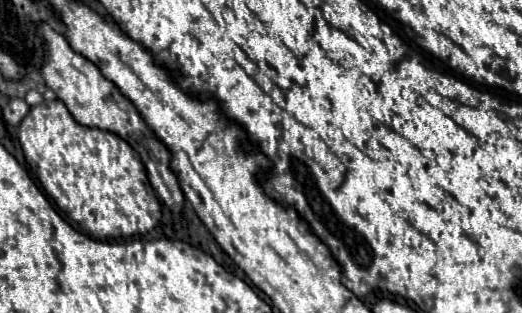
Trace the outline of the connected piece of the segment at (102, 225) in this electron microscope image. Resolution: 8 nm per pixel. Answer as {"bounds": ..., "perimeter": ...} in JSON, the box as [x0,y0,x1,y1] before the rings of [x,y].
{"bounds":[19,99,161,237],"perimeter":[[[59,99],[43,101],[27,113],[27,117],[19,125],[19,141],[25,153],[25,161],[29,169],[41,181],[45,193],[57,203],[61,211],[69,215],[81,229],[85,223],[85,233],[91,237],[129,237],[129,235],[143,235],[151,231],[161,219],[161,201],[153,191],[147,171],[135,153],[135,149],[121,139],[119,135],[103,129],[83,127],[79,125],[71,113],[67,111],[65,103]]]}

